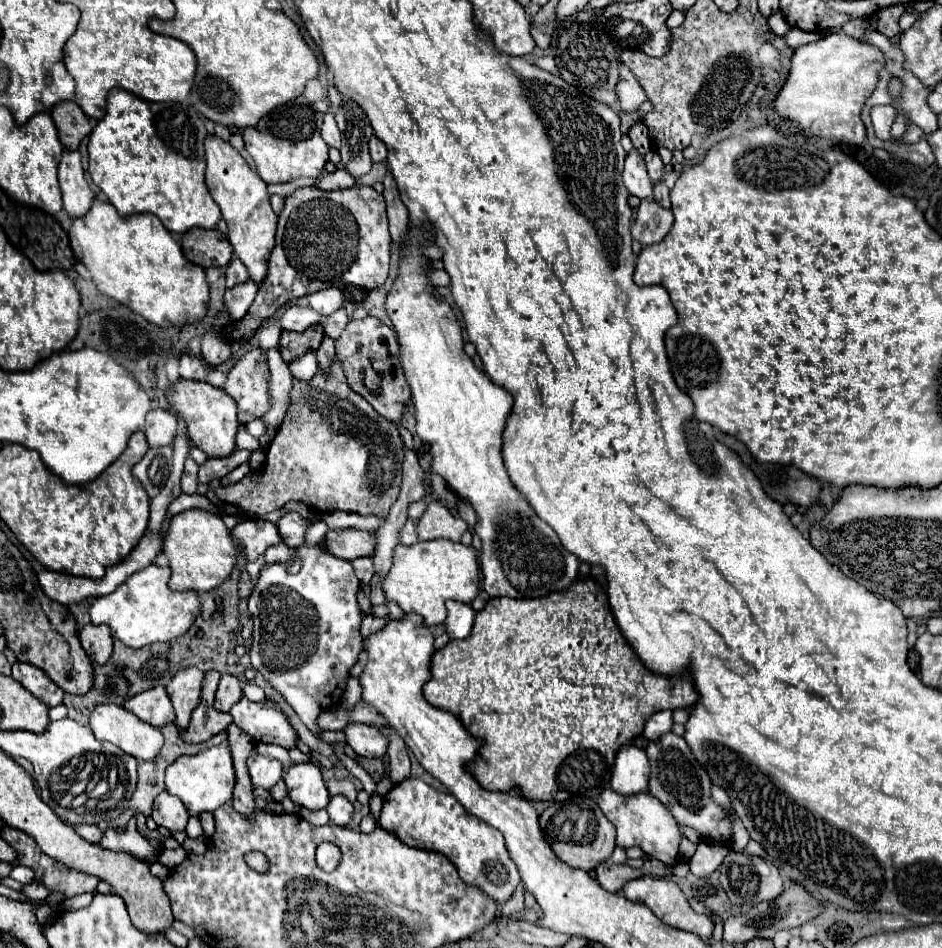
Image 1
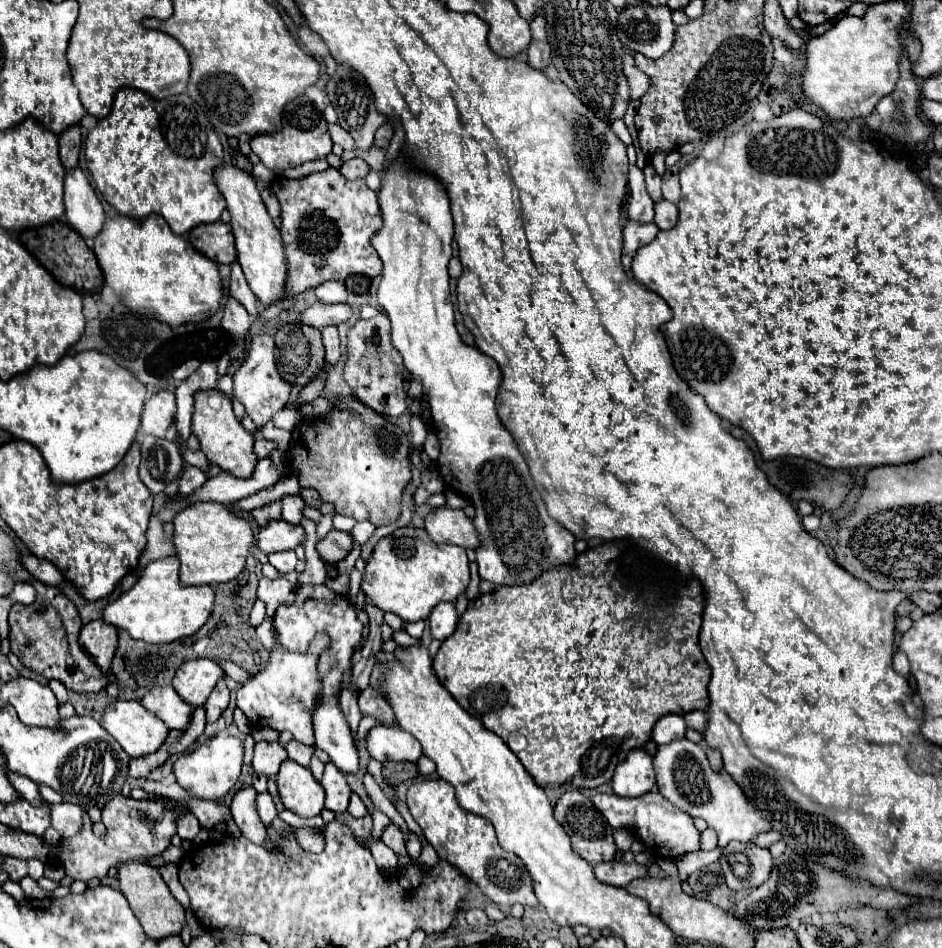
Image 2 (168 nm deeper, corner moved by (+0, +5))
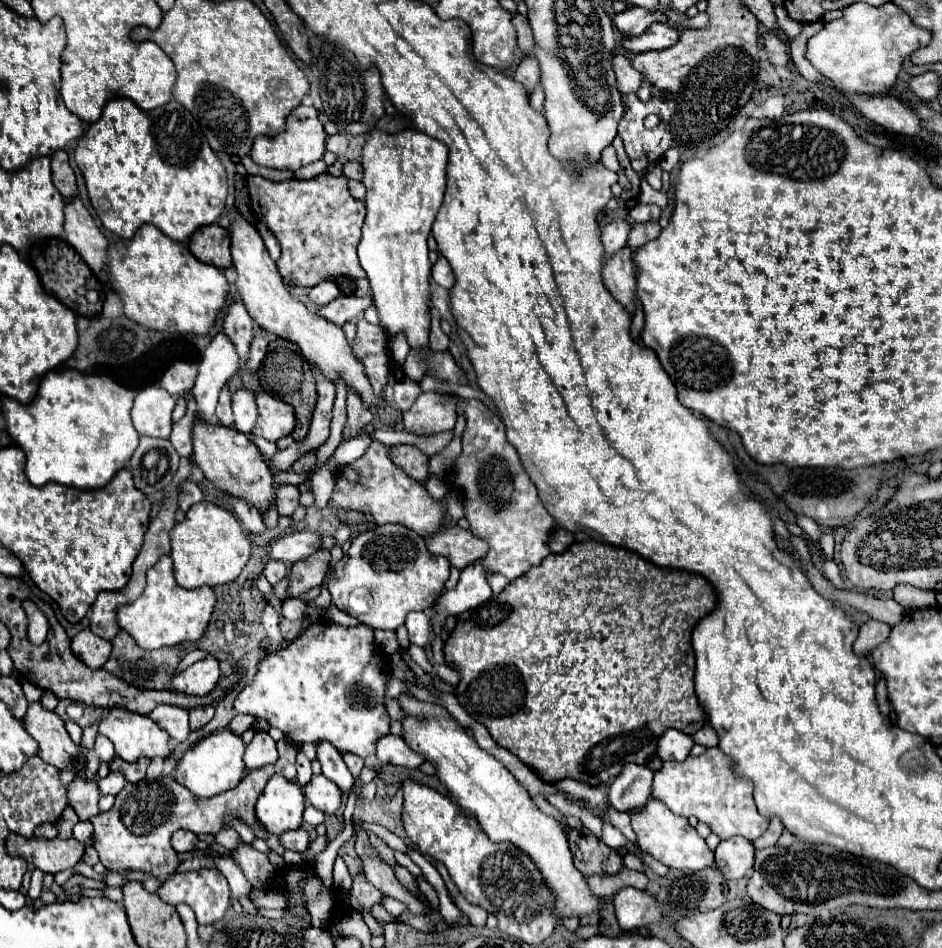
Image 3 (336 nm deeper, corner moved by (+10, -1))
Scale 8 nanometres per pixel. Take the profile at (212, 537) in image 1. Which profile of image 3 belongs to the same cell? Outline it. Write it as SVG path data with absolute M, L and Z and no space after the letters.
M201 501L193 505L187 511L185 519L177 523L171 531L171 559L175 581L185 589L233 583L247 565L251 557L251 547L253 547L251 537L243 531L241 523L231 511L211 501Z

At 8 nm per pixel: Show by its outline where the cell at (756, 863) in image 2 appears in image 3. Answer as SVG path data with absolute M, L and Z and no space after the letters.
M729 837L715 849L717 869L727 879L741 879L753 867L753 853L755 847L751 841L745 841L745 837Z

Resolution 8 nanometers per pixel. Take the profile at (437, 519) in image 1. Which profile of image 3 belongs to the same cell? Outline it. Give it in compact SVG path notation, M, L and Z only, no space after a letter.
M443 527L427 537L427 549L435 555L447 557L453 567L463 569L473 561L481 561L489 551L489 545L461 527Z

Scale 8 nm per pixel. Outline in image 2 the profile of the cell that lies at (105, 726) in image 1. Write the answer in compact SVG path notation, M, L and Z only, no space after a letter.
M119 699L119 701L113 701L109 707L105 707L103 717L101 717L101 725L103 725L103 729L105 729L113 739L117 739L117 743L119 743L131 757L155 753L155 751L163 745L163 741L165 741L165 737L167 737L167 733L169 733L167 725L165 725L161 719L157 719L153 713L145 711L139 701L121 701L121 699Z

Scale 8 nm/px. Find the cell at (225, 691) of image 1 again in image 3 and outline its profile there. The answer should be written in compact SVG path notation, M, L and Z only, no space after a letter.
M215 705L191 709L191 711L189 711L189 717L191 717L191 731L201 729L203 725L207 725L207 723L213 719L213 713L215 713Z

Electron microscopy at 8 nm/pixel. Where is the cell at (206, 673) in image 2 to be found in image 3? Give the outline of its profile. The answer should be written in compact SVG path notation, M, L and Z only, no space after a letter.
M205 657L203 661L197 661L183 673L175 675L171 681L171 689L185 695L207 695L215 689L219 677L219 661L215 657Z

